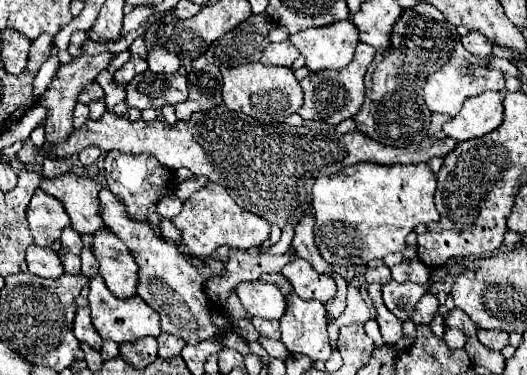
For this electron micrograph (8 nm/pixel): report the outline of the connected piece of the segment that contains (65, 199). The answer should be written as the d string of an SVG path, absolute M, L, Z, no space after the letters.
M65 172L55 178L43 176L41 190L59 198L65 204L75 232L95 232L97 228L101 228L101 218L97 218L97 194L101 190L99 182L77 176L73 172Z

